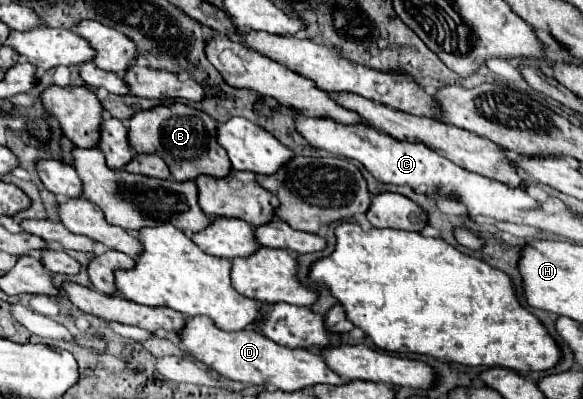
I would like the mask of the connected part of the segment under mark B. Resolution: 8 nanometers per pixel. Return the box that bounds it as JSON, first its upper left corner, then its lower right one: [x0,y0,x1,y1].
[130,103,232,181]

